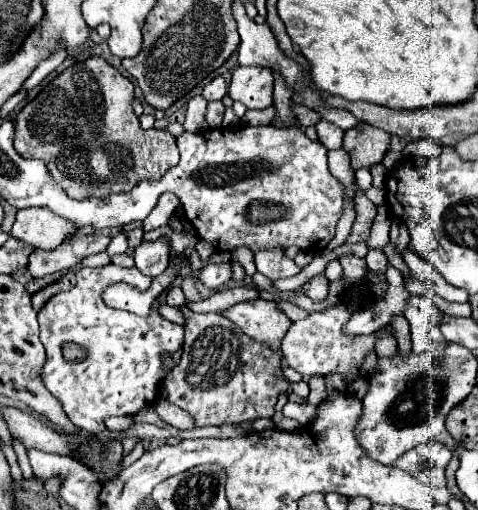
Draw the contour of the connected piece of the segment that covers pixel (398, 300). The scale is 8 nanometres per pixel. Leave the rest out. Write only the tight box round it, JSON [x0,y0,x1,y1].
[347,263,411,334]

